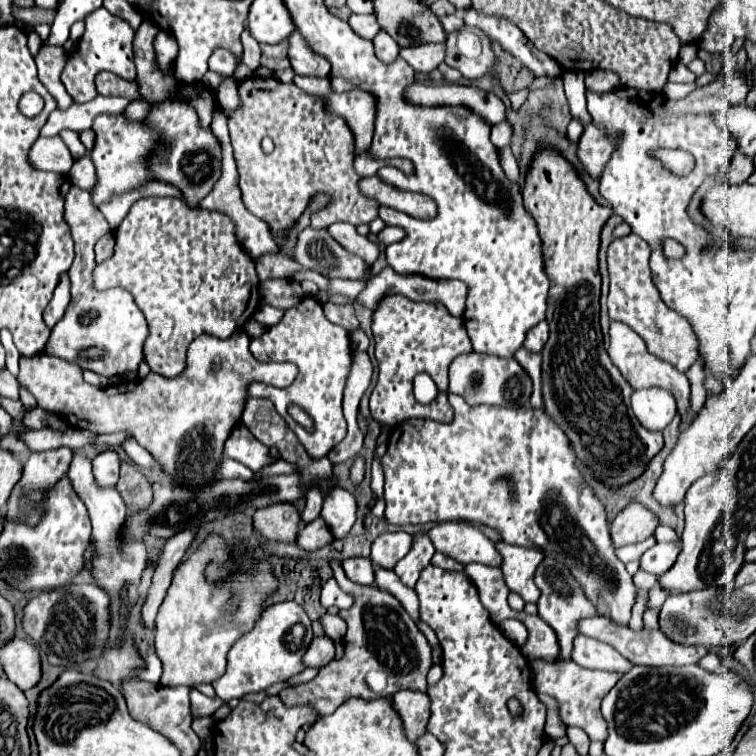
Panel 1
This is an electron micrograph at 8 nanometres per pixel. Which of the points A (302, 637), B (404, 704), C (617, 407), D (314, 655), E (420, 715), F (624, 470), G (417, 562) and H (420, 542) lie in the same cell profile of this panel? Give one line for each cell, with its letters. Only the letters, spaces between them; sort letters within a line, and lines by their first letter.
A
B E
C F
D
G H

